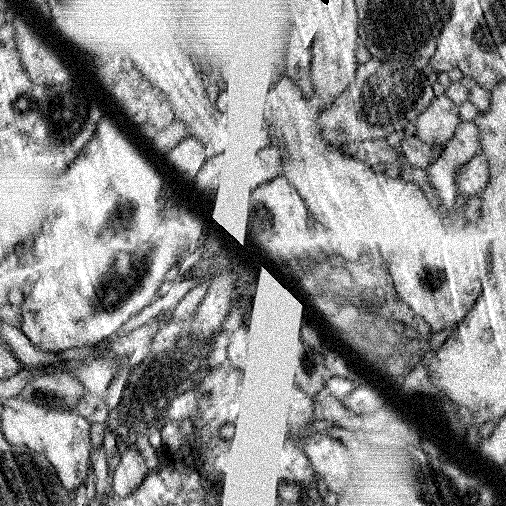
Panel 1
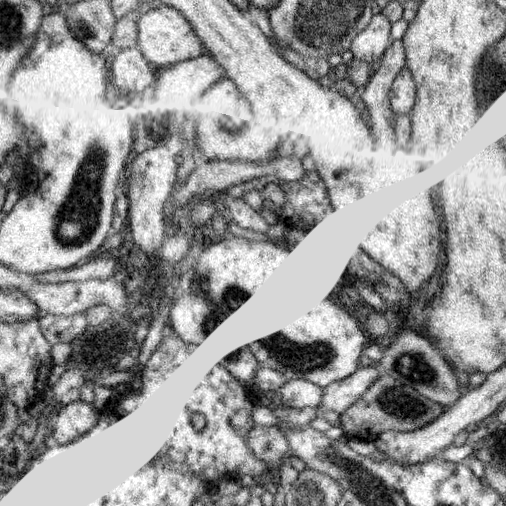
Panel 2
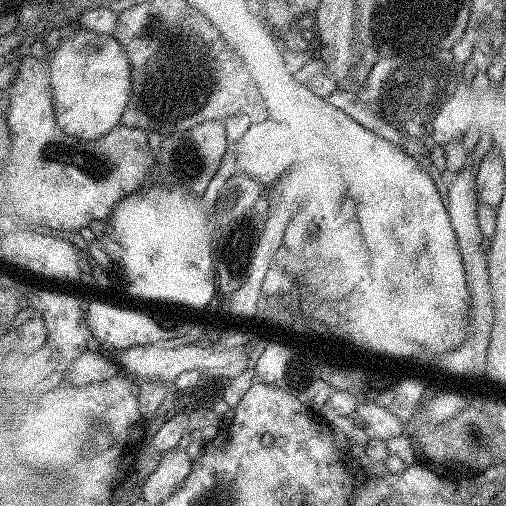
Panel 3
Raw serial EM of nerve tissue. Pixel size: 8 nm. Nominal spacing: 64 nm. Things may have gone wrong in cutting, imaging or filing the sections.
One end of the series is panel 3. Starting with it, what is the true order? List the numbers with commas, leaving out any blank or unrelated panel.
3, 2, 1

